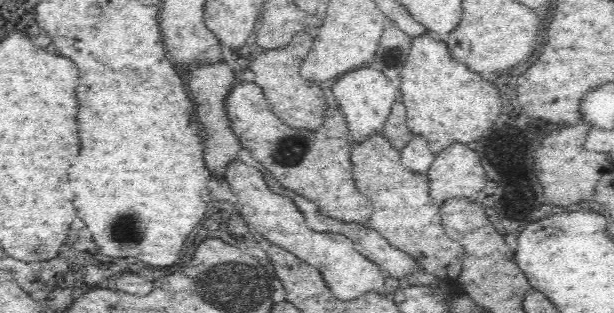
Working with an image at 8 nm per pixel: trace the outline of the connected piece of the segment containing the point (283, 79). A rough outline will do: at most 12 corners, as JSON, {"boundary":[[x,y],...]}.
{"boundary":[[314,38],[251,57],[270,109],[287,126],[317,130],[327,101],[300,68]]}

